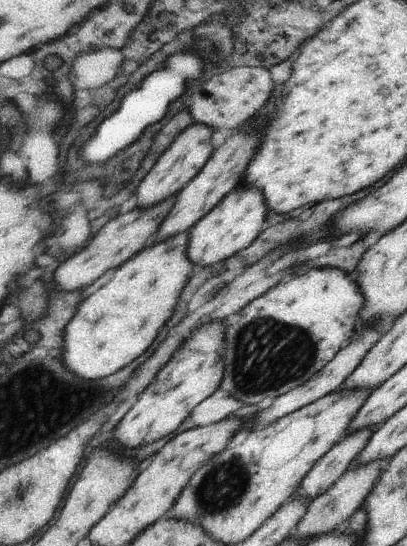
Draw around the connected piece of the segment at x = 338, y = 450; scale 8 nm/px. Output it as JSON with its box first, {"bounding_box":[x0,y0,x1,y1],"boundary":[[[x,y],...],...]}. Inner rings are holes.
{"bounding_box":[298,424,375,505],"boundary":[[[372,424],[372,428],[358,430],[354,434],[348,434],[347,431],[345,436],[322,456],[299,487],[298,493],[302,494],[302,498],[308,502],[308,505],[314,498],[318,498],[337,484],[341,476],[349,470],[350,464],[353,464],[357,456],[365,450],[375,430]]]}

